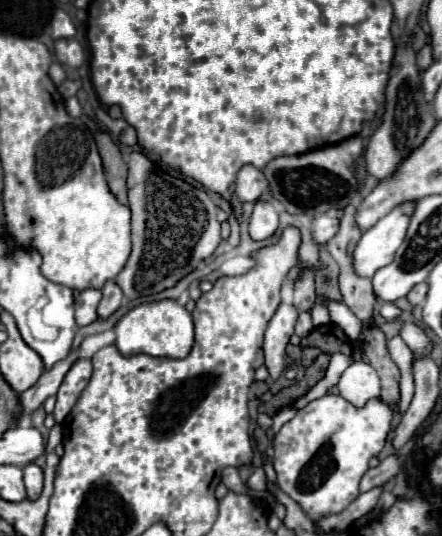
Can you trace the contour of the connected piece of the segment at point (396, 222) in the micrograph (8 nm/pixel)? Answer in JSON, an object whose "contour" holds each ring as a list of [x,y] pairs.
{"contour":[[[402,203],[394,207],[388,215],[384,215],[374,227],[362,233],[354,253],[352,265],[358,277],[372,277],[380,267],[390,265],[394,253],[402,245],[406,237],[406,229],[410,225],[410,215],[414,211],[414,203]]]}

